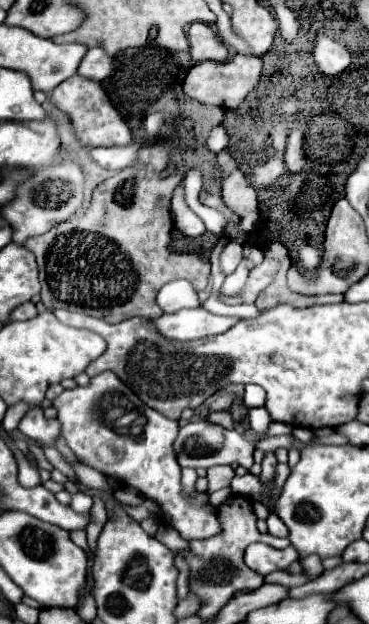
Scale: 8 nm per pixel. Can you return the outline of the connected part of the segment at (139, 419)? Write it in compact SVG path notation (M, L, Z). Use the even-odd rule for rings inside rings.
M105 371L93 377L87 387L63 391L53 401L53 407L61 421L63 439L85 465L105 475L117 475L143 497L157 501L165 515L169 515L171 527L175 527L183 539L205 539L219 533L217 513L203 509L207 493L195 493L193 501L181 497L181 467L173 451L179 429L177 421L147 407L115 373Z

